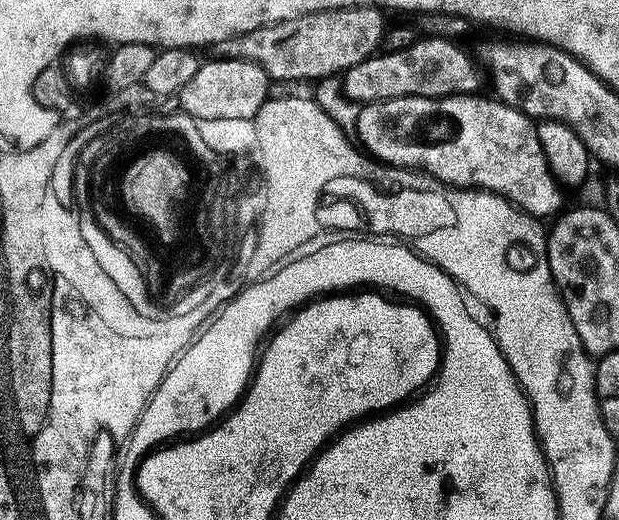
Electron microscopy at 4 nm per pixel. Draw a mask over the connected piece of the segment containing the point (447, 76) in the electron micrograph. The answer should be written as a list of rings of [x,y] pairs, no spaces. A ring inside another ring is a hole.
[[[427,37],[416,40],[410,46],[368,56],[346,69],[342,74],[345,94],[356,106],[363,106],[398,97],[469,95],[479,89],[477,63],[455,41]]]

